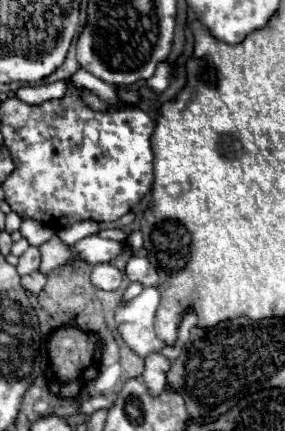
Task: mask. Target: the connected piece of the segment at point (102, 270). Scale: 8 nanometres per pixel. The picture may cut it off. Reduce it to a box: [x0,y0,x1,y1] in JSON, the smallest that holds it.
[90,264,122,290]

